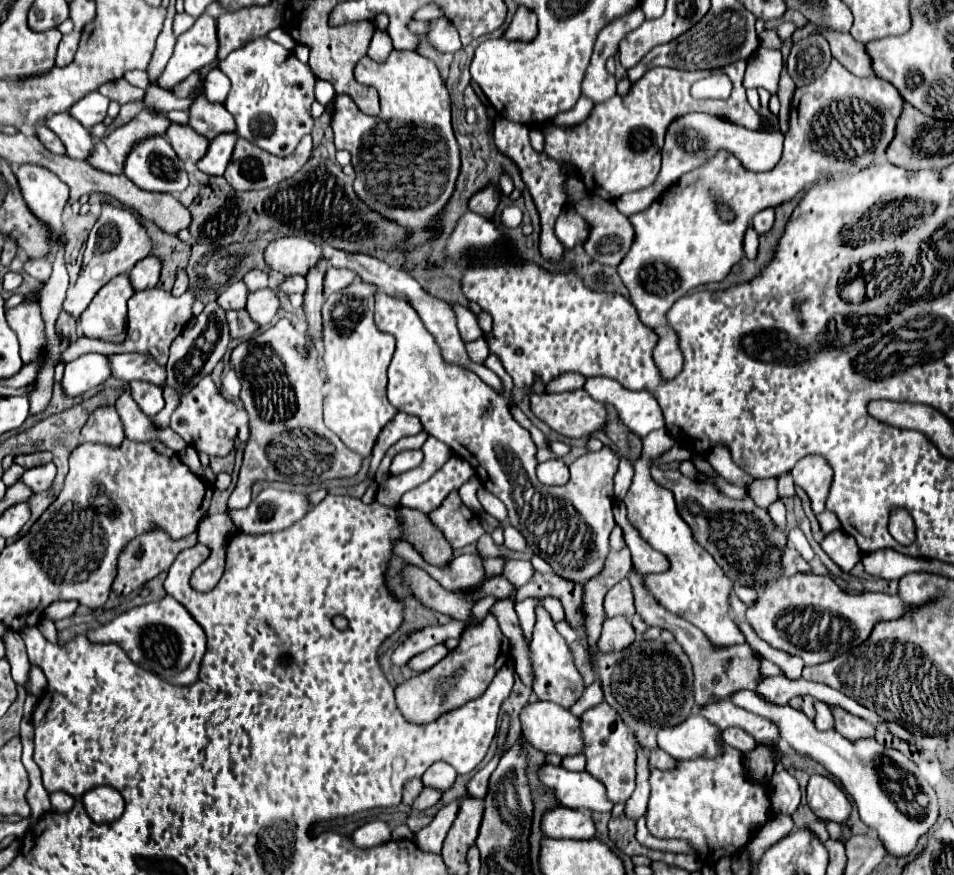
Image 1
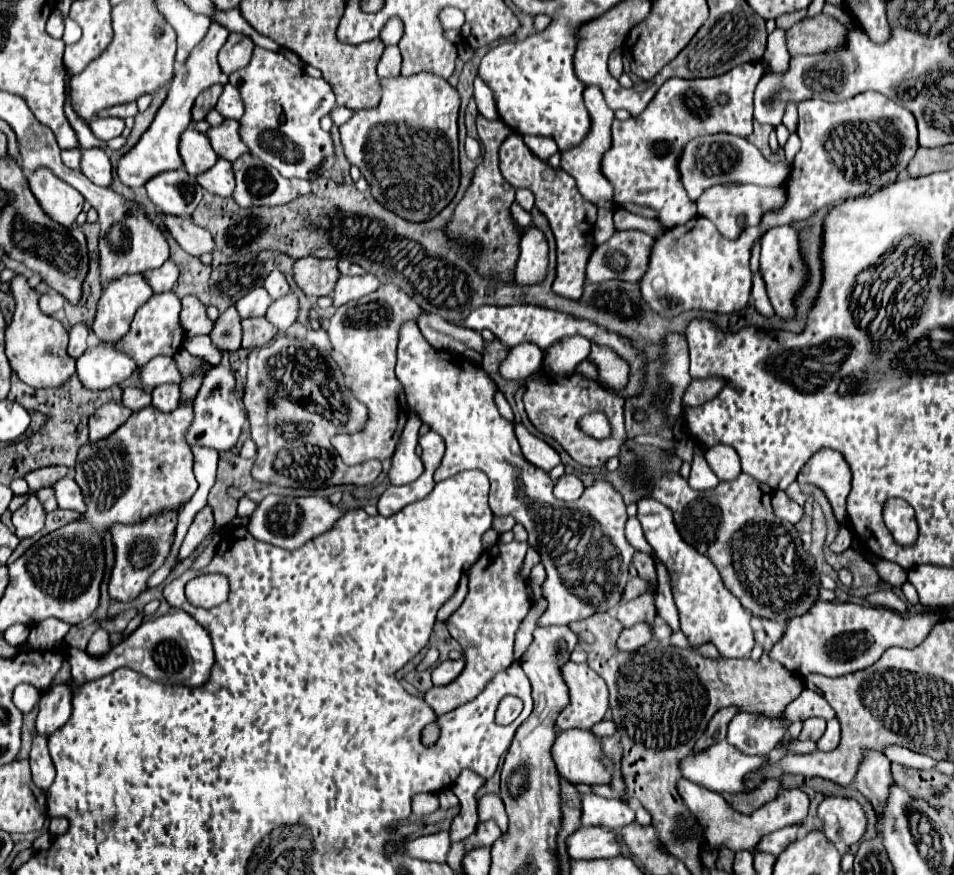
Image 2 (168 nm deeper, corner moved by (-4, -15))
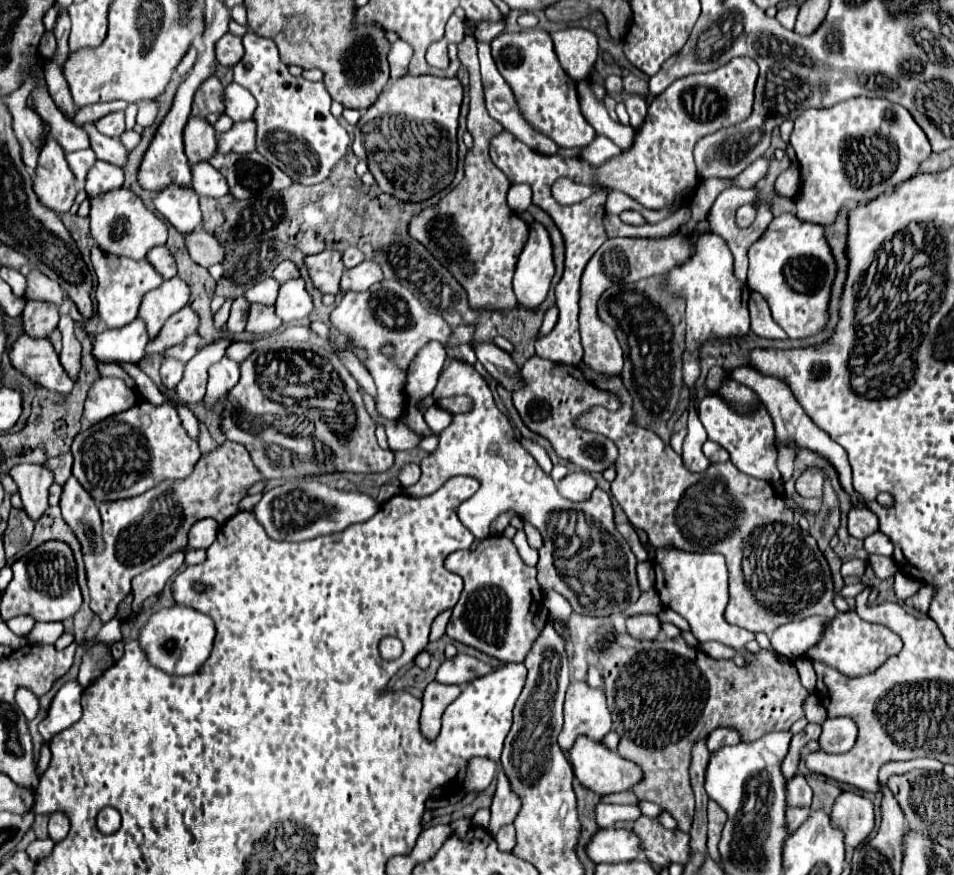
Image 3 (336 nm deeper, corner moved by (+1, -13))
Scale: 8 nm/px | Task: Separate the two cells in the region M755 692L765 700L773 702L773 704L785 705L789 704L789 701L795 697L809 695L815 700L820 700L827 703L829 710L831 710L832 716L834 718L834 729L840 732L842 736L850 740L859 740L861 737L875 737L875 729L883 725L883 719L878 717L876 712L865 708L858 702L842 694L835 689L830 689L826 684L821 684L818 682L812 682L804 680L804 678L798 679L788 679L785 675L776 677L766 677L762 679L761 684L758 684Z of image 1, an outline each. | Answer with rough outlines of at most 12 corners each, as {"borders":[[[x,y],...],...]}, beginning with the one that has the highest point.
{"borders":[[[766,677],[755,692],[773,704],[785,705],[809,695],[827,705],[841,706],[876,728],[876,712],[826,684]],[[828,705],[834,729],[850,740],[875,737],[876,727]]]}

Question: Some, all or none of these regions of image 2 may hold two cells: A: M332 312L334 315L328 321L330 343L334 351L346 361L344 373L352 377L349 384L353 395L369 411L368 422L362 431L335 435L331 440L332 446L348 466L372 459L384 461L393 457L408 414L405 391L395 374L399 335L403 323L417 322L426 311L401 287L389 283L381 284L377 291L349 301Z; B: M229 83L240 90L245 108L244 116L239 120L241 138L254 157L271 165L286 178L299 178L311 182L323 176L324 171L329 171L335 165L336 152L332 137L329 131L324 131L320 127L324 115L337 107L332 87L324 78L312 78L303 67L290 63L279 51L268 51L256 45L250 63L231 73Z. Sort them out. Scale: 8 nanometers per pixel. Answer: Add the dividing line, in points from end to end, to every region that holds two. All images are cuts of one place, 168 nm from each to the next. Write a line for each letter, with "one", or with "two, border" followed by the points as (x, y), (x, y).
A: one
B: one

